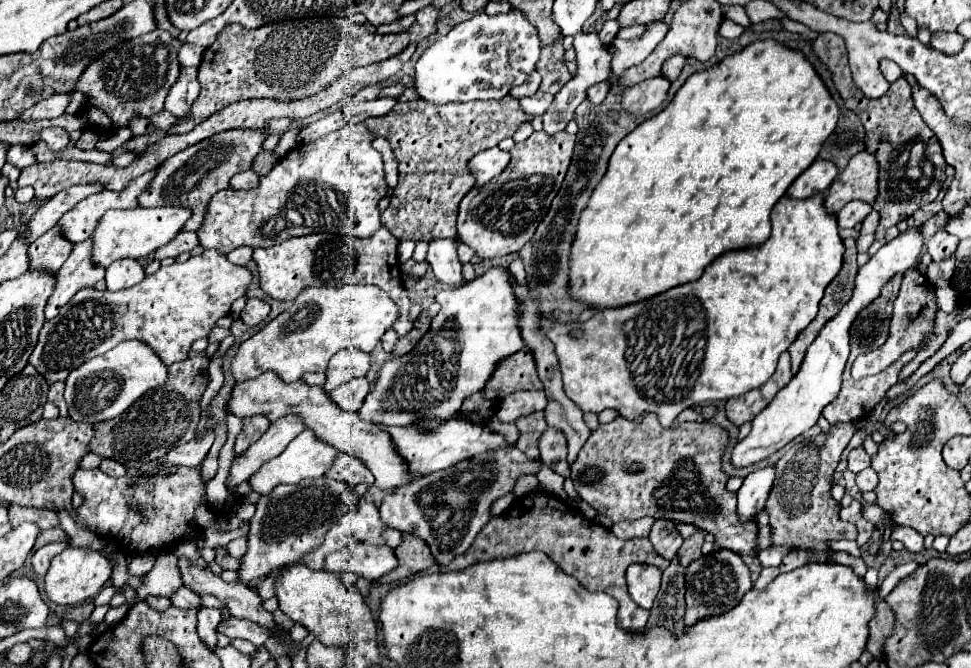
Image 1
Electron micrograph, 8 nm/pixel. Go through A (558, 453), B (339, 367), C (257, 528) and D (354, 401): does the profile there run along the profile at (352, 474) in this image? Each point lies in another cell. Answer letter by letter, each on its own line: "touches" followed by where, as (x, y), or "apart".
A: apart
B: apart
C: touches (338, 479)
D: apart

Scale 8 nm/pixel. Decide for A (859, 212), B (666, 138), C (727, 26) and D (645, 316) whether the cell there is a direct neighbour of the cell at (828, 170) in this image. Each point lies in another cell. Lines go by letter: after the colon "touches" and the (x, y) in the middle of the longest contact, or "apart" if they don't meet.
A: apart
B: touches (801, 173)
C: apart
D: touches (804, 197)

